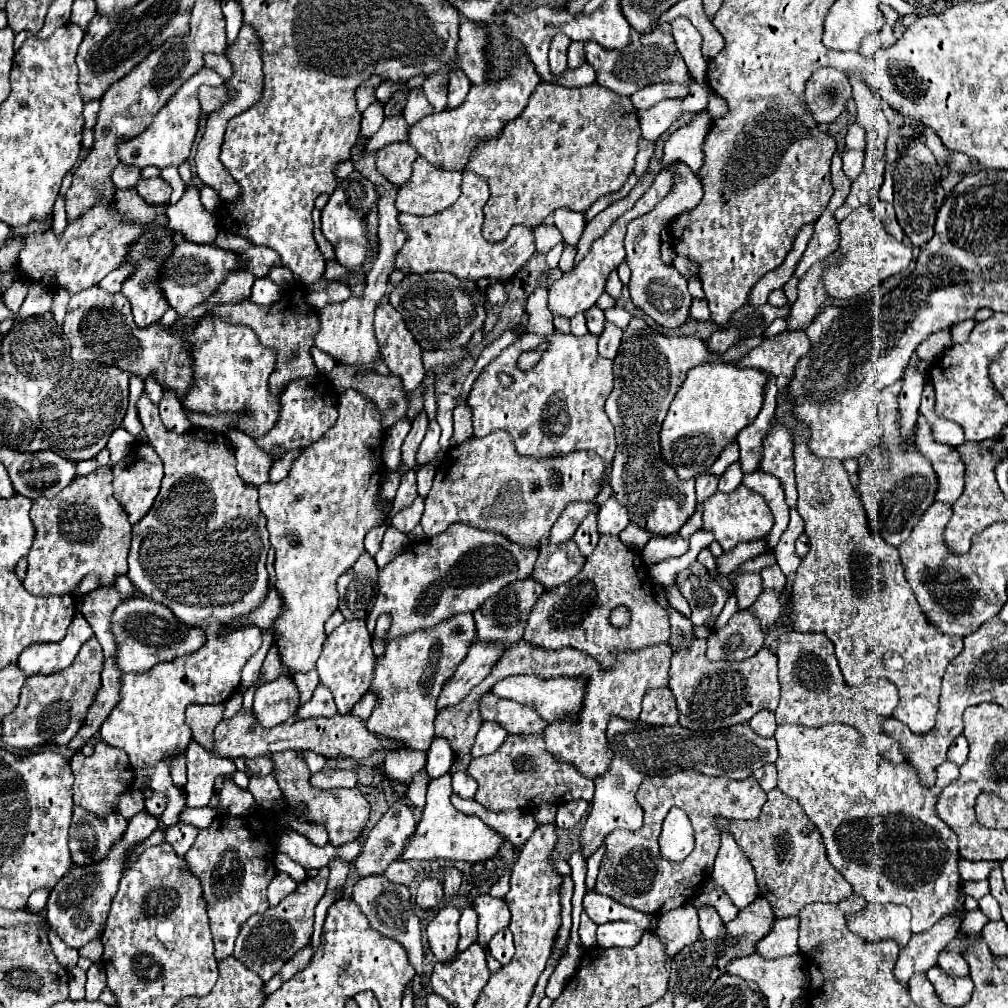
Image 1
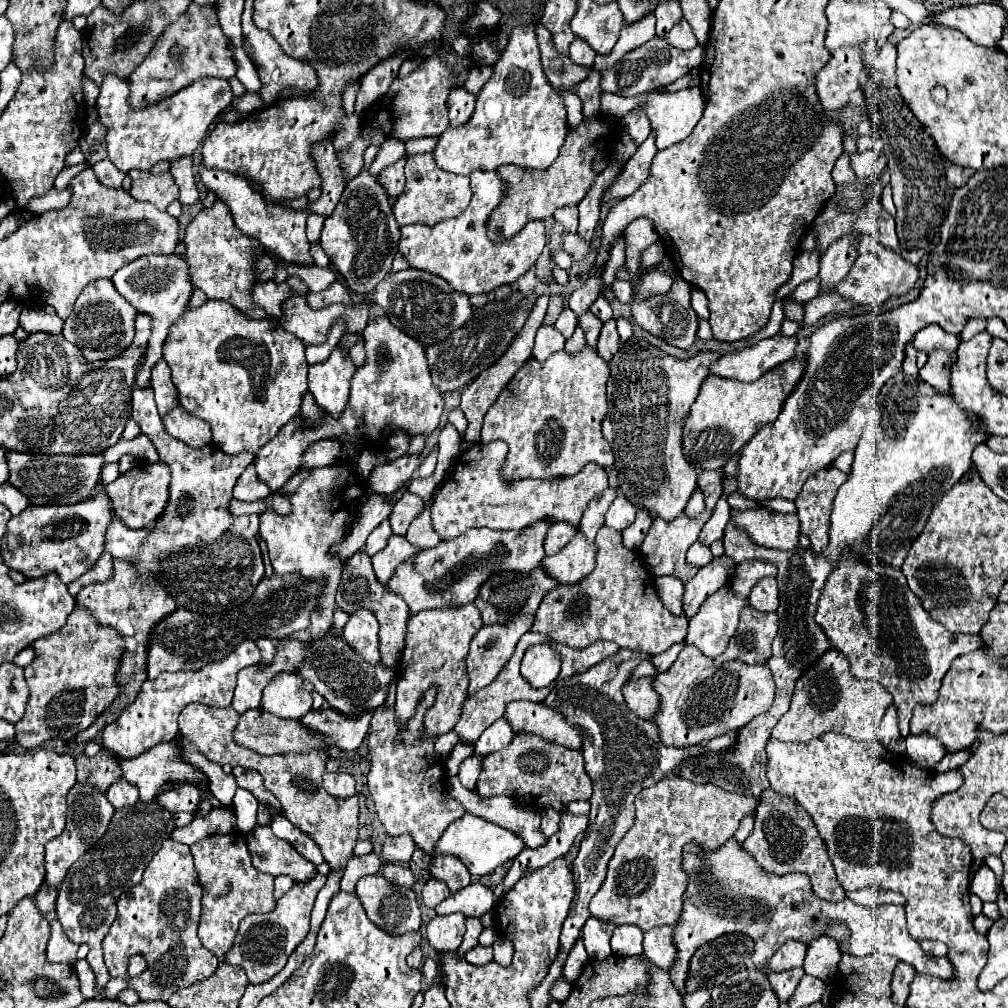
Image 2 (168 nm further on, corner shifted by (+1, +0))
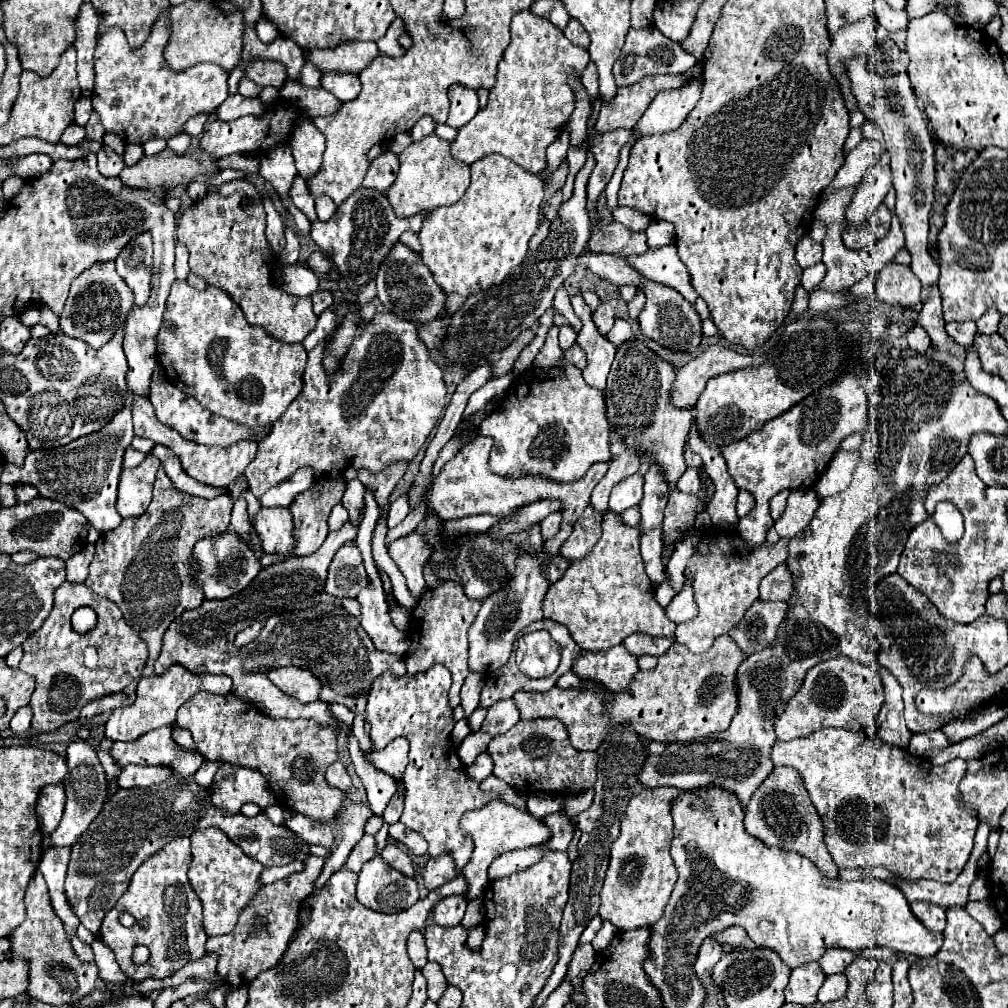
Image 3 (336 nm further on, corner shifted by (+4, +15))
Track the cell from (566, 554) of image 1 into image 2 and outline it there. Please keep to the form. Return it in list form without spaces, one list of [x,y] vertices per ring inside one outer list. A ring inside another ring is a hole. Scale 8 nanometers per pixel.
[[[581,532],[555,556],[545,556],[541,566],[545,572],[559,580],[559,584],[575,584],[595,568],[595,544],[587,542]]]

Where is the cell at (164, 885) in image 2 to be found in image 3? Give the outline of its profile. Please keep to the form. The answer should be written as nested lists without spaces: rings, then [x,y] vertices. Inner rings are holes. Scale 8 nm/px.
[[[176,837],[160,853],[144,861],[134,873],[128,891],[118,899],[118,903],[106,913],[102,921],[102,941],[108,945],[120,969],[133,981],[142,979],[164,979],[174,971],[182,969],[186,963],[202,959],[208,935],[202,929],[202,903],[188,881],[190,867],[190,839]],[[120,913],[130,913],[136,923],[124,927],[118,923]],[[136,945],[146,945],[150,949],[150,959],[142,965],[132,961],[132,951]]]

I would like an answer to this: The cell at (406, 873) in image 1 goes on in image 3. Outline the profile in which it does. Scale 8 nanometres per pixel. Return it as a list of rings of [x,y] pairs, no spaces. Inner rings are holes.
[[[386,845],[382,851],[382,859],[396,871],[412,877],[414,875],[414,867],[412,867],[412,859],[408,853],[404,853],[400,847],[396,845]]]

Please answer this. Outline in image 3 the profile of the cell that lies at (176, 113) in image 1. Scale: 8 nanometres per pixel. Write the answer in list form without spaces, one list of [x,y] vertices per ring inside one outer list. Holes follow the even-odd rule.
[[[170,7],[160,13],[148,39],[140,47],[130,47],[120,27],[100,35],[94,51],[94,91],[92,107],[98,111],[106,131],[120,135],[126,143],[146,143],[148,139],[170,139],[182,133],[184,123],[198,113],[212,113],[228,97],[228,73],[220,65],[196,65],[174,73],[164,61],[164,47],[170,37]]]

